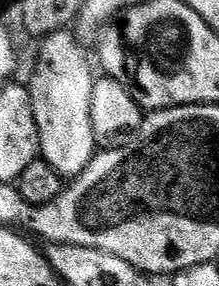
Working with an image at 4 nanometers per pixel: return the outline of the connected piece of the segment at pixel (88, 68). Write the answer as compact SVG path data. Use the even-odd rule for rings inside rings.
M71 31L43 37L41 44L44 45L30 83L34 118L40 131L40 156L61 178L75 178L86 170L98 151L92 125L92 99L98 76L92 73L92 64L84 49L87 47Z

